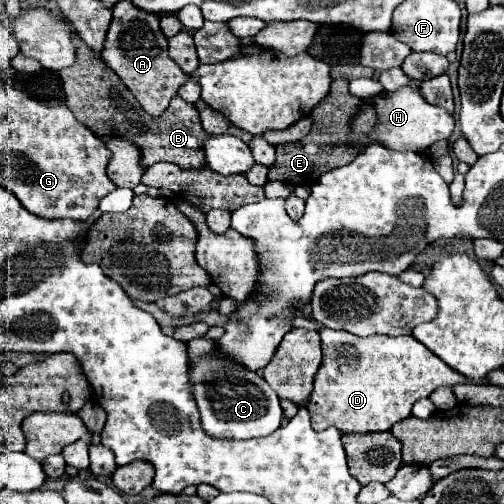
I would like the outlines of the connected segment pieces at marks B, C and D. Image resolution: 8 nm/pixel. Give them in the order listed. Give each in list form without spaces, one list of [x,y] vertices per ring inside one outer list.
[[[71,31],[71,41],[77,49],[75,63],[71,67],[61,69],[59,75],[61,75],[63,91],[67,97],[67,105],[83,125],[87,125],[95,135],[101,135],[101,137],[111,131],[125,135],[129,141],[133,141],[141,149],[141,155],[143,155],[141,163],[145,167],[157,161],[169,161],[185,169],[205,165],[203,137],[207,137],[207,133],[203,131],[199,113],[191,103],[175,95],[163,115],[153,117],[145,113],[139,101],[133,97],[133,93],[125,87],[125,83],[91,47],[87,47],[81,41],[81,37],[75,31]]]
[[[191,339],[187,343],[187,355],[191,393],[201,413],[201,427],[207,435],[217,439],[253,439],[279,429],[283,419],[279,397],[259,373],[219,353],[213,339]]]
[[[317,325],[323,363],[315,375],[315,387],[307,405],[315,431],[323,431],[329,425],[341,433],[389,431],[391,425],[411,415],[415,401],[429,397],[437,387],[459,381],[469,383],[411,335],[355,337],[347,331]]]

